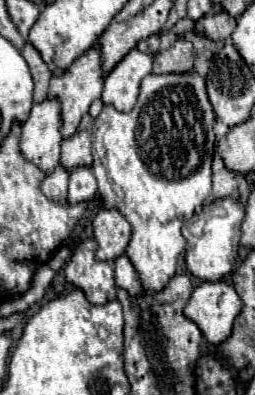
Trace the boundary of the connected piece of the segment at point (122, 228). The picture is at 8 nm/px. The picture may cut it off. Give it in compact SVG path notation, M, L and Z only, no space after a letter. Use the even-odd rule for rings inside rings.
M101 209L93 219L93 233L97 241L97 259L111 263L125 253L131 239L131 225L117 209Z

